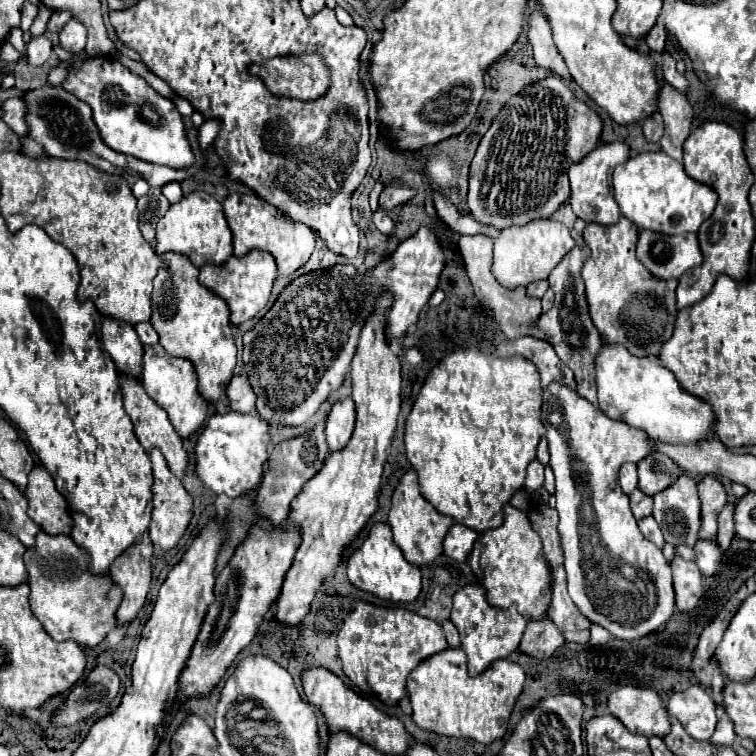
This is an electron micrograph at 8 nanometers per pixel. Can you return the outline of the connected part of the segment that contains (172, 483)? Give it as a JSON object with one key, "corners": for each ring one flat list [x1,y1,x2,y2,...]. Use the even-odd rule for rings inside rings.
{"corners":[[152,450,150,460,152,460,152,472,154,472,154,484,152,484,154,510,152,510,152,522,150,522,148,532,150,532,150,540,154,544,158,544,162,550,170,550,184,536,184,532,192,520,192,498,184,490,182,482,168,470,168,464,166,464,164,456,160,454,160,450]]}

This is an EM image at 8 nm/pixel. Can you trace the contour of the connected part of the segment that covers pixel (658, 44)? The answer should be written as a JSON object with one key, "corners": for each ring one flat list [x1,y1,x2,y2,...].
{"corners":[[656,24,648,34,646,34,646,44,654,52,662,52,666,46,666,28,662,24]]}

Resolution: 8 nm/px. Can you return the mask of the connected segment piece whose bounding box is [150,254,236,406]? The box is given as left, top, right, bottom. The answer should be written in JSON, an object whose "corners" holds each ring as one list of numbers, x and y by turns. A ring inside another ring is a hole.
{"corners":[[162,254,168,260,168,268,160,270,154,278,152,292,152,326,160,336,162,348,178,358,186,358,194,364,198,376,198,392,204,394,208,404,224,402,228,406,226,386,234,376,236,344,230,328,230,310,222,298,198,284,198,268,194,268,186,256]]}

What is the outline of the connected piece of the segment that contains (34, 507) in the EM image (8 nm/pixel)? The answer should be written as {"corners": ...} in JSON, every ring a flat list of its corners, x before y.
{"corners":[[36,466,28,476,26,486,28,498,28,514,30,518,46,532,46,534,70,534,72,530,72,516,68,510,66,498,56,490,52,476,42,468]]}

